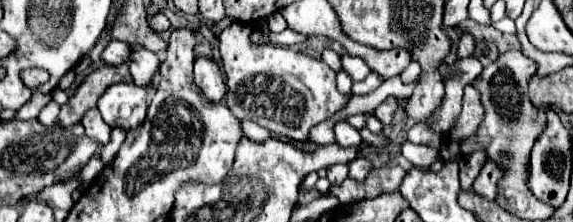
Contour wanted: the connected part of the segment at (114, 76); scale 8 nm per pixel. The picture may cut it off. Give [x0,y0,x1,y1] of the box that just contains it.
[58,64,130,128]

